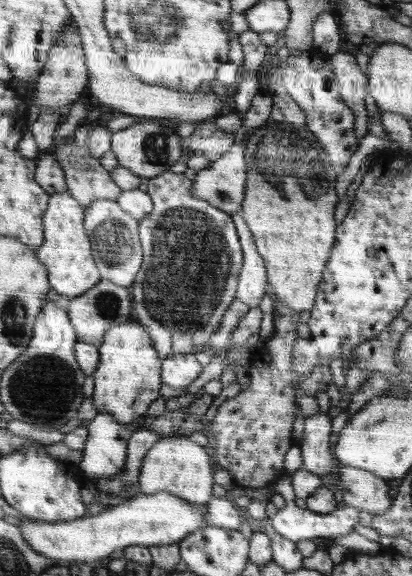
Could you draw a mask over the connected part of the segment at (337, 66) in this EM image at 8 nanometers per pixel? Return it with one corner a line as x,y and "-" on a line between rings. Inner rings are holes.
339,50
329,57
334,81
342,101
353,111
357,123
356,141
360,143
368,135
368,113
365,107
367,97
367,76
362,73
355,56

